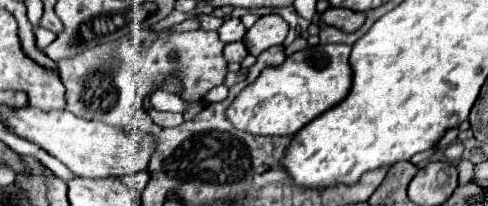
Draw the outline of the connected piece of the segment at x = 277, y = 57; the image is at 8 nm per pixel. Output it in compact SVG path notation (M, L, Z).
M280 45L280 47L272 47L272 49L266 49L260 57L258 57L258 61L256 61L256 65L252 65L250 67L250 73L248 75L260 75L266 67L274 67L274 65L282 65L284 63L284 47Z

